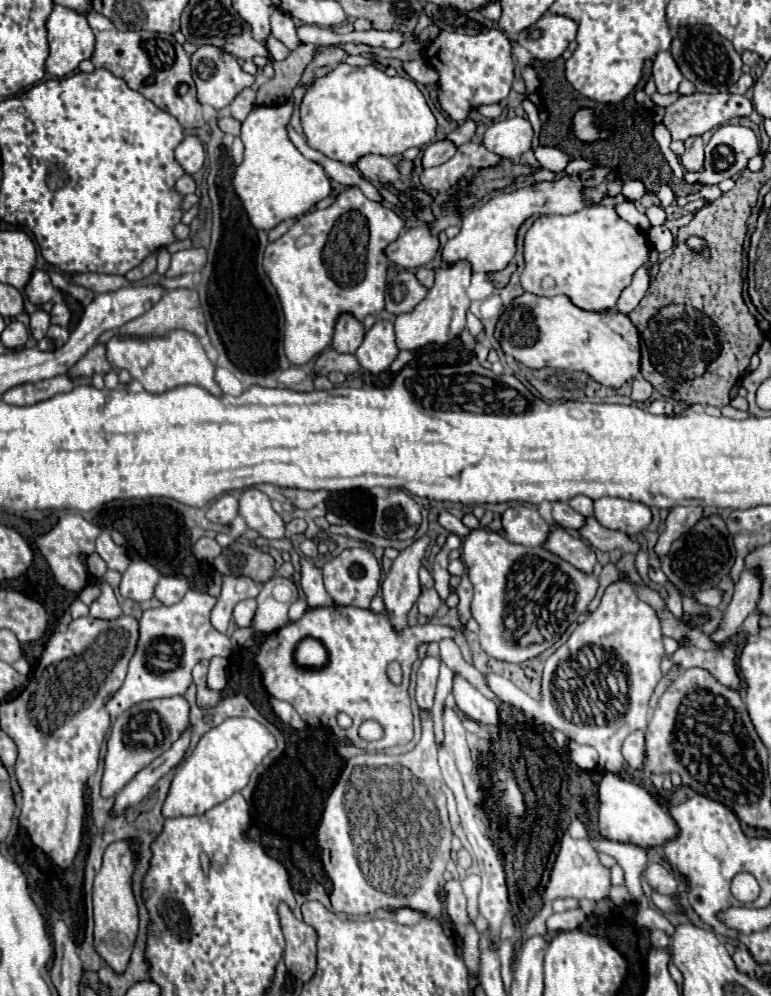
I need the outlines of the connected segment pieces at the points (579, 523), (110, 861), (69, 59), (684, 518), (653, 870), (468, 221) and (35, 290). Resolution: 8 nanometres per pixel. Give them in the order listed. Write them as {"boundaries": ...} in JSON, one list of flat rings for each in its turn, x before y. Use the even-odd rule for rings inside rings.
{"boundaries":[[[554,502,552,506,554,506,554,512,552,512,552,514,554,514,554,520,556,520,560,526,570,528,570,530,580,530,580,528,584,528,586,516,574,512,568,502]],[[120,840,106,848,102,868,94,878,94,950,116,974,122,974,126,970,138,932,138,906,130,890,132,870,134,854,130,852,130,846]],[[54,6,46,26,50,44,50,56,46,60,48,74,64,78,74,72,82,60,90,60,94,52,94,34,86,16,66,6]],[[676,506,670,510,668,518,666,518,666,528,660,534,658,542,656,542,656,554,660,558,664,558,672,546,672,542,676,538,680,538,684,532,688,532,688,528,692,528,700,518,702,518,704,510,702,508,694,508,694,506]],[[650,864,644,872,644,878,660,894,666,894,666,896,676,896,678,894,676,878,662,864]],[[578,176,534,184,510,194,500,194,487,202,475,203,466,210,460,234,442,248,442,262,454,264,456,260,466,260,472,272,504,270,516,254,516,232,526,218,532,214,572,214,582,208,586,208,586,204,582,200,582,182]],[[36,270,36,272,32,274,32,278,30,278,24,294,30,298,32,304,38,304,38,306,40,306,40,304,46,304,46,302,50,302,50,300,54,298,56,288,52,286,50,276,48,276,46,272]]]}

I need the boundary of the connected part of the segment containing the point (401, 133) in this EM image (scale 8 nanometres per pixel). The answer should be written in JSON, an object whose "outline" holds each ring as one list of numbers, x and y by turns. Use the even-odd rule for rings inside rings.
{"outline":[[338,64,330,74,326,74,324,78,318,78,308,88,300,104,300,118,302,118,302,128,306,134,308,146,348,166,356,166,356,160,360,160,366,154,396,158,408,148,414,148,414,146,422,148,430,144,436,136,436,118,432,110,428,108,422,92,416,88,416,84,410,78,402,78,402,76,390,78,376,66,350,70,348,64]]}

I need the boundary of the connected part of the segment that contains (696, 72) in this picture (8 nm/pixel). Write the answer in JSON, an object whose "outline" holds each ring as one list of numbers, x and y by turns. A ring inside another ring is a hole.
{"outline":[[680,26,676,30,676,36,672,40,672,58,676,60,682,76,690,80,698,92,712,94,712,92,728,92,732,84,742,74,742,58,734,50,732,42,726,38,720,38,718,32,714,32,708,26]]}

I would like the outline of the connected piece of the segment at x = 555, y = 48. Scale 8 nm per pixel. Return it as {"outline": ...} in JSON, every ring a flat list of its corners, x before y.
{"outline":[[544,14,536,24,518,34,518,44,536,60,556,60,576,38,578,24,566,16]]}

